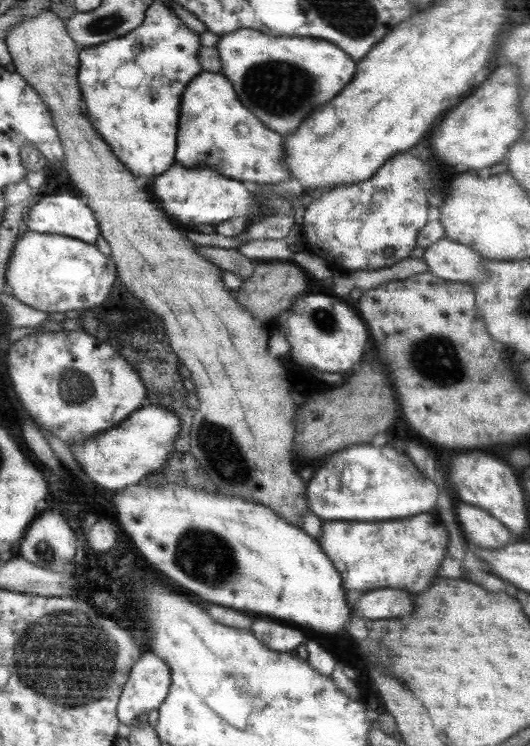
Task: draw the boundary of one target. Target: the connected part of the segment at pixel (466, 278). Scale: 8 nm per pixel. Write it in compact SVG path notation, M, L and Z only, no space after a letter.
M448 238L438 240L423 250L421 258L426 263L427 271L442 280L464 283L479 281L487 275L483 270L482 256Z

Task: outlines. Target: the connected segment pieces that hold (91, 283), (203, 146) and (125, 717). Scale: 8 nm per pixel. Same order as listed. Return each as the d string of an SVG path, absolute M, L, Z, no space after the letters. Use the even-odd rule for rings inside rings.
M28 230L18 239L17 247L13 248L6 277L14 298L30 308L48 313L65 313L68 310L86 311L97 304L102 304L109 298L109 294L118 280L116 261L110 259L108 262L96 246L74 237L50 235L49 233L36 234L36 232L28 232Z
M203 70L186 88L180 108L176 162L186 168L214 169L222 176L234 180L258 182L258 184L278 184L292 180L289 168L285 167L284 136L270 129L255 113L250 112L237 96L233 83L221 72Z
M146 651L132 666L116 705L119 723L132 726L141 714L159 710L165 702L172 677L169 665L160 656Z

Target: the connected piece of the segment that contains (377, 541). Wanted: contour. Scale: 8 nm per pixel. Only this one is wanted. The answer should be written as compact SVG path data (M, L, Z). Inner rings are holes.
M430 514L410 516L406 520L390 522L323 522L322 534L317 541L333 561L338 573L344 580L345 590L368 592L376 588L398 588L406 592L420 592L428 588L436 576L436 568L444 558L448 548L449 534L442 524L436 522Z

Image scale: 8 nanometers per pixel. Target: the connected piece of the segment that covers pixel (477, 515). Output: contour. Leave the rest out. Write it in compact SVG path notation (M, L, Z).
M458 504L456 512L464 536L470 544L494 550L505 547L510 542L511 530L484 509L470 504Z

